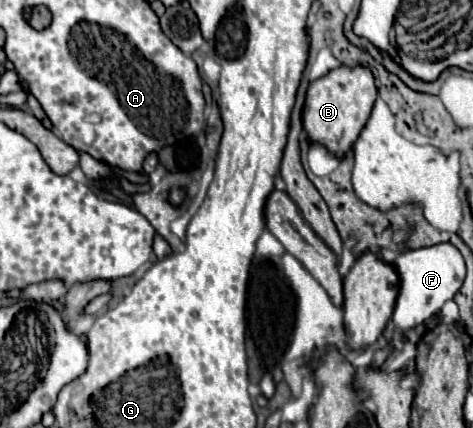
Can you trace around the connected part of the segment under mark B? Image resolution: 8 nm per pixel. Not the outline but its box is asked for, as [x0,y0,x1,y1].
[302,67,378,157]

